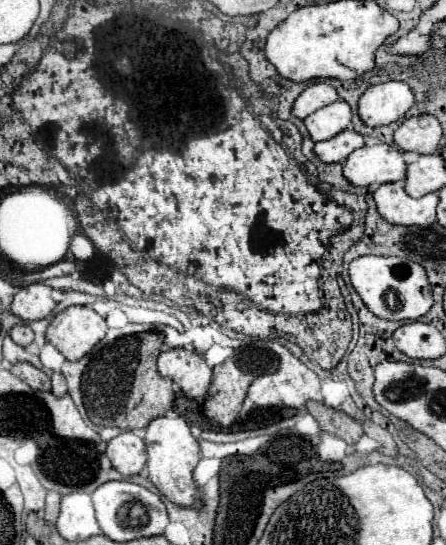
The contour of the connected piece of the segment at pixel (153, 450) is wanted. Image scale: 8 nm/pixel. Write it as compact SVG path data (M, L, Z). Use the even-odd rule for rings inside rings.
M174 410L152 420L146 428L146 448L148 448L148 478L150 482L174 504L178 506L200 506L198 488L192 482L192 470L200 460L200 446L198 440L192 436L190 426L182 416Z

